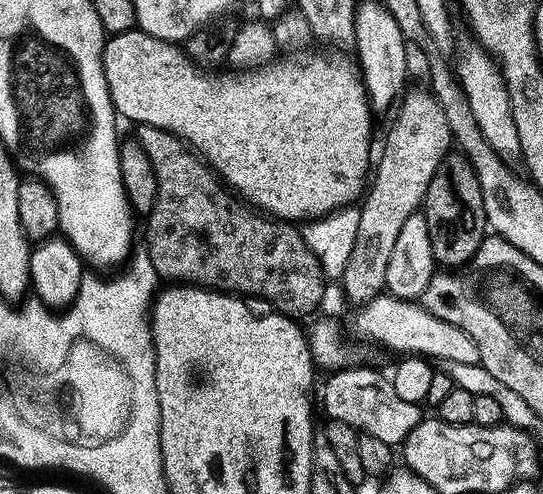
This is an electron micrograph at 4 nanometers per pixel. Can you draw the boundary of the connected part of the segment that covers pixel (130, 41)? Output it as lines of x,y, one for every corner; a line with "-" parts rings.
137,29
121,31
119,35
110,35
106,46
102,49
102,68
110,90
110,99
114,103
115,112
123,120
124,118
131,119
134,125
159,127
178,136
217,172
223,184
235,196
241,197
251,208
279,221
321,219
323,215
332,215
335,211
345,208
347,206
345,203
352,202
354,198
357,200
363,194
364,184
367,182
368,172
372,167
372,155
370,159
371,101
366,93
362,72
353,58
345,59
342,55
321,55
318,51
302,51
299,55
292,56
291,59
273,59
258,65
255,71
203,69
189,58
181,46
168,43
164,39
157,39

